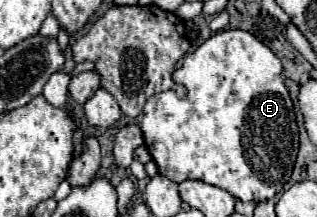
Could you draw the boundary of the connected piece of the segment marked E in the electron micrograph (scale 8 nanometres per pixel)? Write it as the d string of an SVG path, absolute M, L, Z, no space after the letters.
M230 29L230 31L218 31L214 33L210 39L206 39L194 53L190 53L182 67L178 67L172 73L172 79L176 85L182 85L186 89L186 97L180 99L176 95L174 89L170 91L162 91L156 93L154 97L148 97L146 105L144 105L144 119L142 119L142 135L144 135L144 145L148 149L148 153L152 155L154 163L158 165L158 173L168 177L174 183L182 183L186 179L198 179L216 187L226 189L232 197L240 199L240 201L268 201L272 199L278 191L284 189L284 185L288 183L290 175L292 175L292 167L294 167L294 159L298 153L298 127L296 127L296 115L292 109L292 101L288 95L288 89L284 85L284 77L282 77L282 63L280 59L264 45L260 43L254 35L250 35L248 31L240 31L240 29Z

